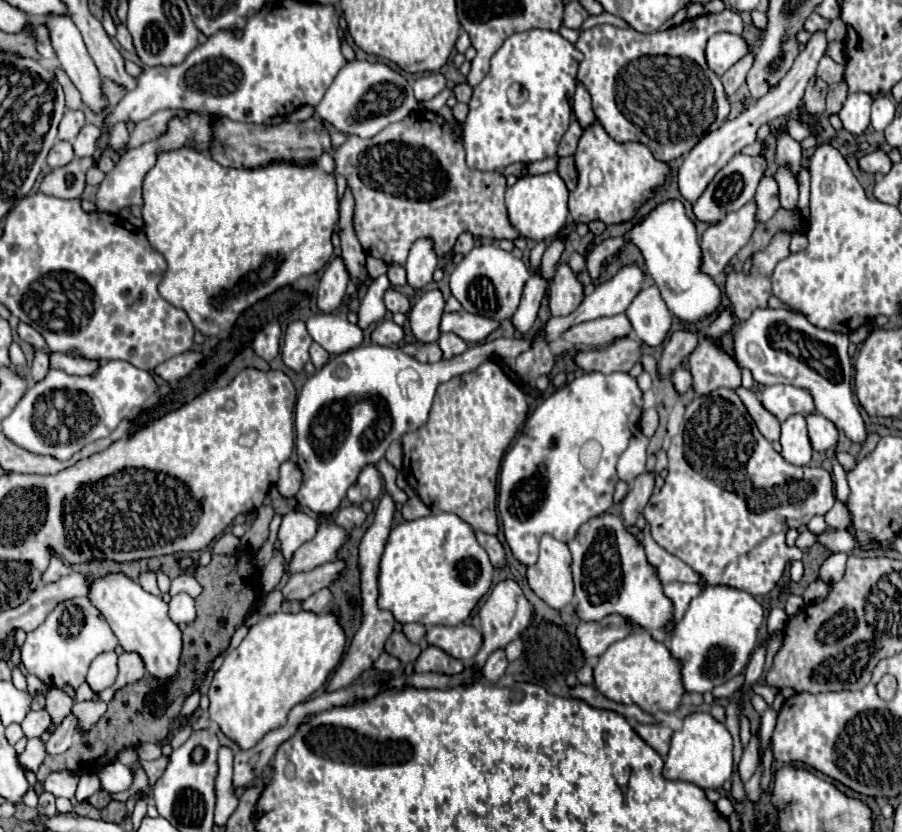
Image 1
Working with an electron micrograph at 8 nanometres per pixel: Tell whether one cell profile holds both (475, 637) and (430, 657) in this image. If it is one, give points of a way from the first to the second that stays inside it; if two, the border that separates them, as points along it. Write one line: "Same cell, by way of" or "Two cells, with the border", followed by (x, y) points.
Two cells, with the border (424, 646), (441, 648), (449, 656), (461, 660), (467, 666)

